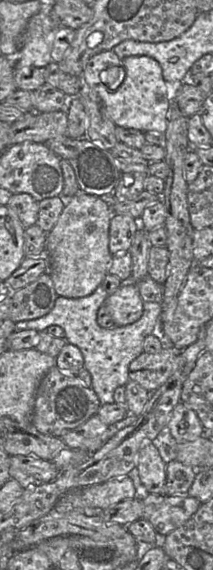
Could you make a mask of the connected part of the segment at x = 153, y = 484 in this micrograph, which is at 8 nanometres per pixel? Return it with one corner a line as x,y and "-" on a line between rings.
152,442
146,443
137,455
137,470
148,493
165,495
166,463

